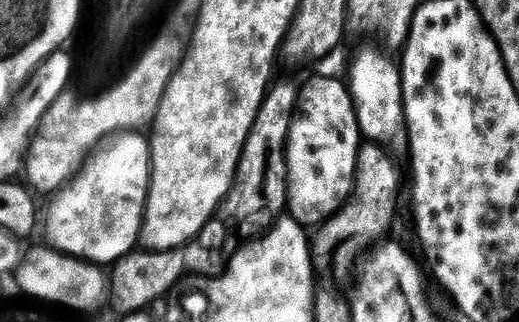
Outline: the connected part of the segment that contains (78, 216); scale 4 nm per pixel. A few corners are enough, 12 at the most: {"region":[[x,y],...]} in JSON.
{"region":[[117,136],[53,198],[53,250],[137,250],[152,148]]}

